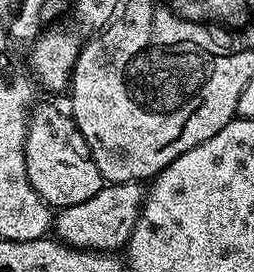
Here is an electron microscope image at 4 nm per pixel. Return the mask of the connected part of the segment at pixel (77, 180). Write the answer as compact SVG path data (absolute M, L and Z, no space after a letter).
M36 103L32 107L27 121L25 164L29 182L40 198L55 210L77 206L77 202L86 202L105 183L74 120L55 104Z

